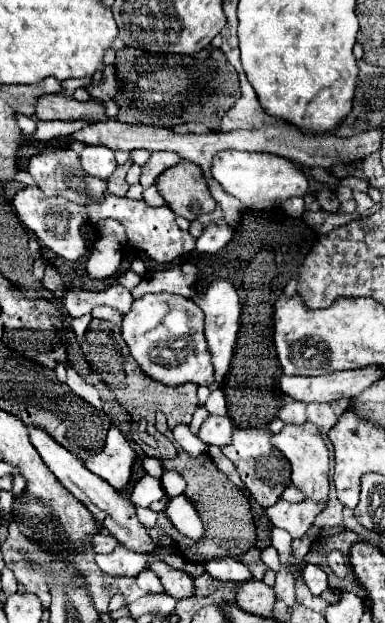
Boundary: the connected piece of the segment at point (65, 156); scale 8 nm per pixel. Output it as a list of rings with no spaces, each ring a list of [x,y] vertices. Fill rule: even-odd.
[[[72,149],[45,151],[32,157],[30,165],[28,165],[28,173],[34,177],[34,181],[44,191],[44,195],[48,195],[48,197],[60,195],[60,197],[66,197],[68,201],[78,203],[78,205],[86,205],[90,201],[100,201],[104,197],[104,193],[108,191],[108,185],[104,179],[92,177],[86,171],[82,171],[80,157]]]

